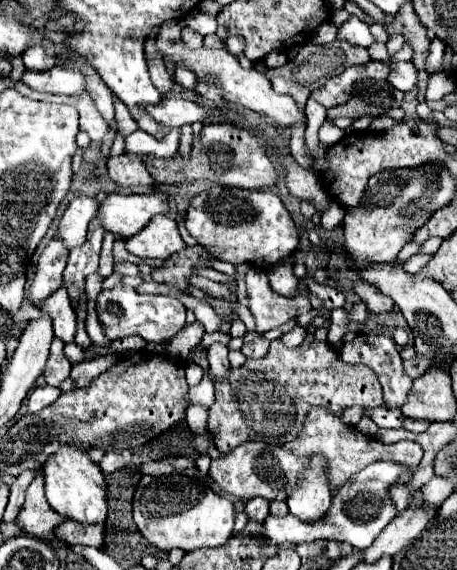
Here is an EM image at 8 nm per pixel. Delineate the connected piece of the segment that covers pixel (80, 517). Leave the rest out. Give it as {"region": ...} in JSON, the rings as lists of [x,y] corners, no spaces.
{"region":[[[61,445],[43,465],[45,495],[55,511],[79,523],[103,523],[107,517],[107,485],[97,463],[93,463],[85,449],[75,445]]]}

